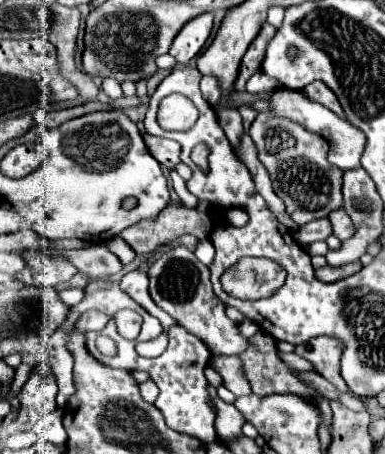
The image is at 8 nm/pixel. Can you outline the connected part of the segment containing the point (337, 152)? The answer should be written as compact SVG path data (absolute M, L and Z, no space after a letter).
M277 89L273 93L271 101L257 101L257 103L253 103L253 107L257 111L275 111L281 117L289 117L289 119L301 123L303 127L323 135L329 141L329 163L333 163L335 167L339 167L343 171L361 167L361 155L363 155L363 149L365 149L367 137L361 133L361 129L357 129L355 125L347 123L343 117L331 113L321 103L309 101L309 99L305 99L303 95L299 95L297 91L291 91L291 89Z

